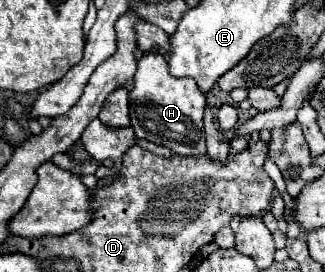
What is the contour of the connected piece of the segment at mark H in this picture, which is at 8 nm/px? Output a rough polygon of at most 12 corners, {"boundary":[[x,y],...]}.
{"boundary":[[146,52],[130,92],[136,138],[204,156],[206,96]]}

